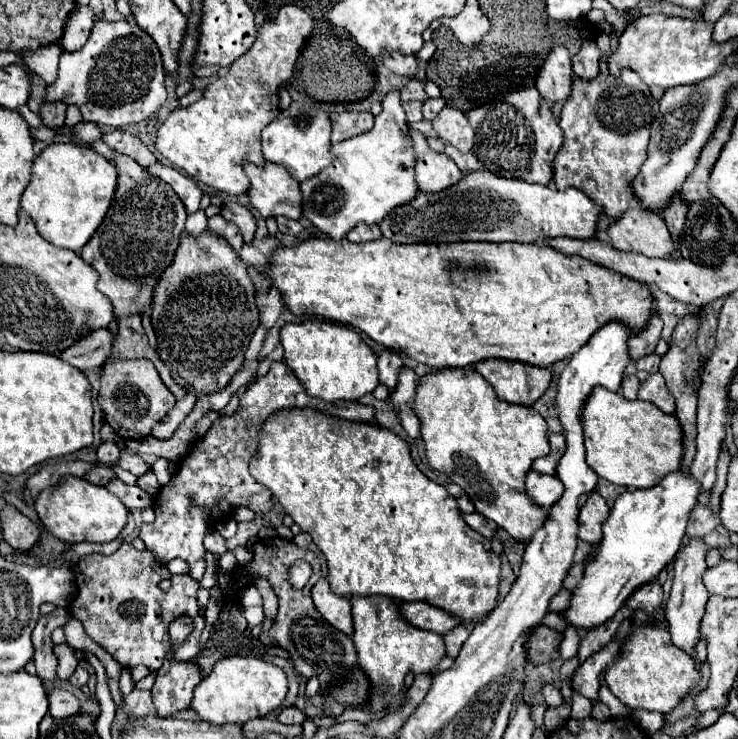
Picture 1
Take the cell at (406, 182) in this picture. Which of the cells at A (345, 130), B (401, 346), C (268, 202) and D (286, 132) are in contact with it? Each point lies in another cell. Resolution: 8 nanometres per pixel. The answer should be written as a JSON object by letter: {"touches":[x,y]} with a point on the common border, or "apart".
{"A":{"touches":[358,134]},"B":{"touches":[336,239]},"C":{"touches":[301,200]},"D":{"touches":[323,167]}}

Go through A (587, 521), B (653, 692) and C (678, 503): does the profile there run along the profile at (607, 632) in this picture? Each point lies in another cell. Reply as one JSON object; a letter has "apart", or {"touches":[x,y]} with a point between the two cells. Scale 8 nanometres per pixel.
{"A":"apart","B":{"touches":[620,625]},"C":{"touches":[607,619]}}

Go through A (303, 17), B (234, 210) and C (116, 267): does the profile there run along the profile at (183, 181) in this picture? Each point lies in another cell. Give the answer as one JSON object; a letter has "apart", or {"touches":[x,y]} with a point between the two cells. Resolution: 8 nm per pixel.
{"A":{"touches":[184,172]},"B":"apart","C":{"touches":[170,187]}}

